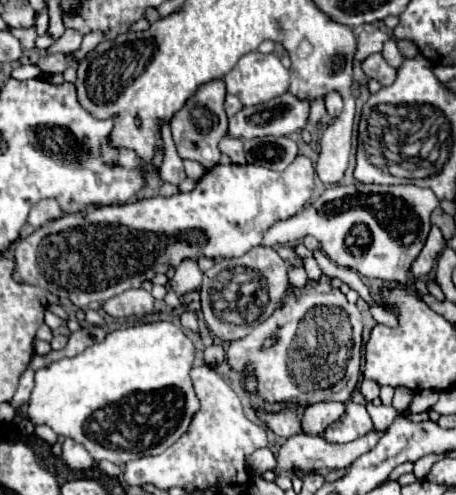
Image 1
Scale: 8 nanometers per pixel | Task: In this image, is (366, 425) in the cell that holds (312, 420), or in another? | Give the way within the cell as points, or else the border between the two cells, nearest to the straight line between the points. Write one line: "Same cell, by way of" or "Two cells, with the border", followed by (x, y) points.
Two cells, with the border (323, 437), (323, 433), (326, 433), (326, 430), (332, 424), (339, 422), (340, 418), (344, 415), (346, 411), (345, 403)

